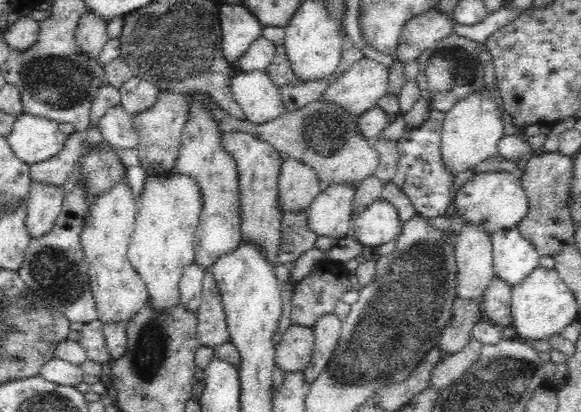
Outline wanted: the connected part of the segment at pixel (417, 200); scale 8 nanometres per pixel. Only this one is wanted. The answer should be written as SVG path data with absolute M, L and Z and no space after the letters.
M429 110L427 121L405 131L405 134L398 140L397 172L391 181L408 196L416 214L429 219L447 215L452 211L449 188L454 184L454 177L446 173L440 154L440 140L445 115L444 111Z

